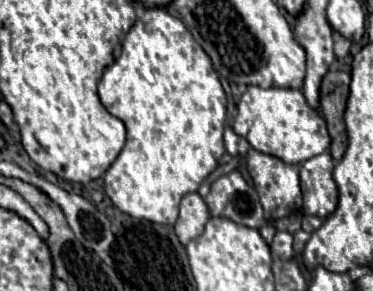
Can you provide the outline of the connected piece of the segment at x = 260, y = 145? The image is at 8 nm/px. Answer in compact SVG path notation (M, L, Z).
M249 85L239 105L239 115L233 123L233 131L249 141L249 145L261 153L273 155L289 165L299 165L329 149L329 133L323 115L309 107L305 95L297 89L261 89Z

